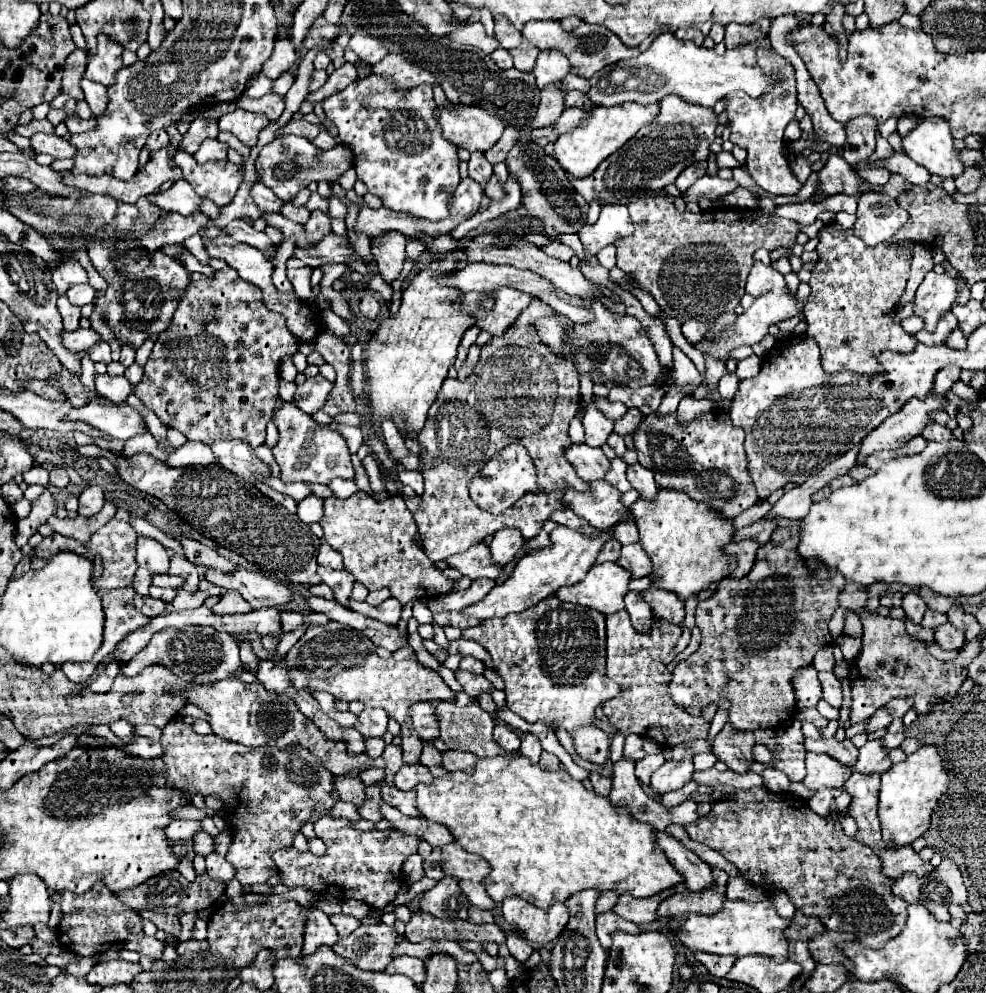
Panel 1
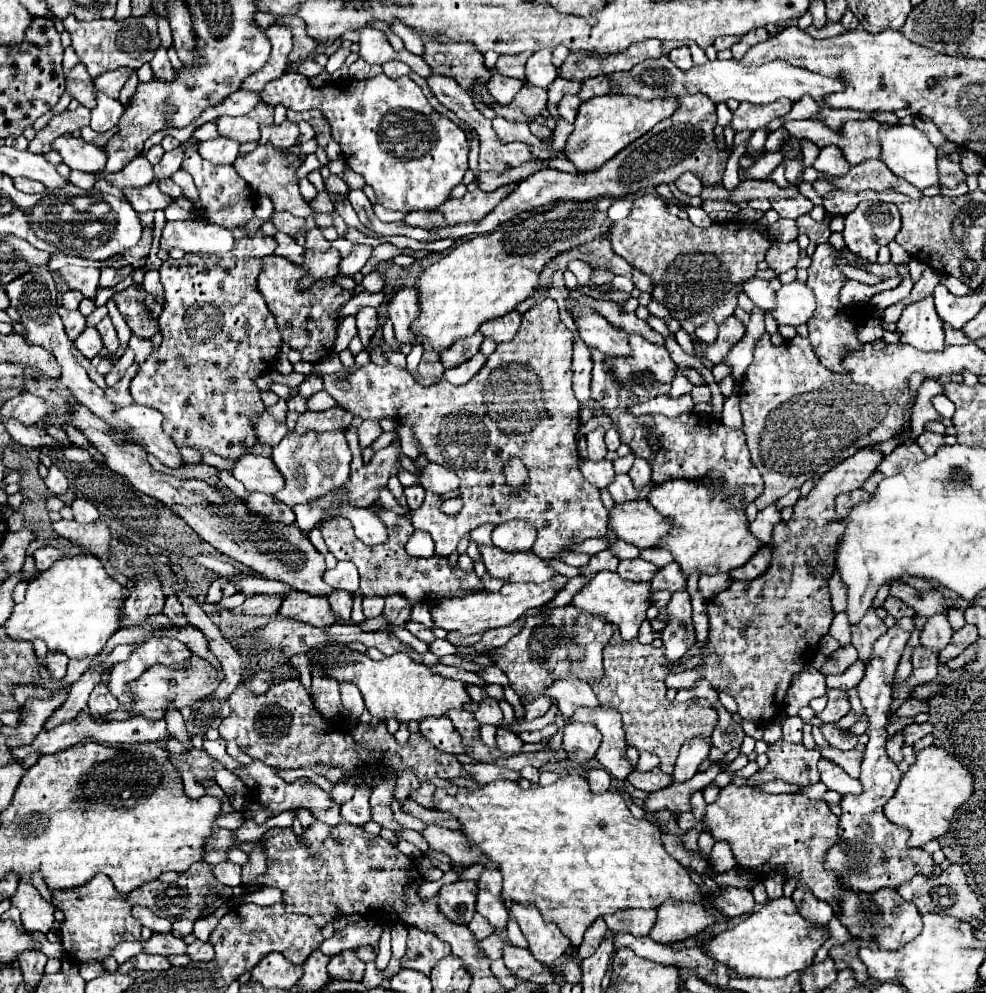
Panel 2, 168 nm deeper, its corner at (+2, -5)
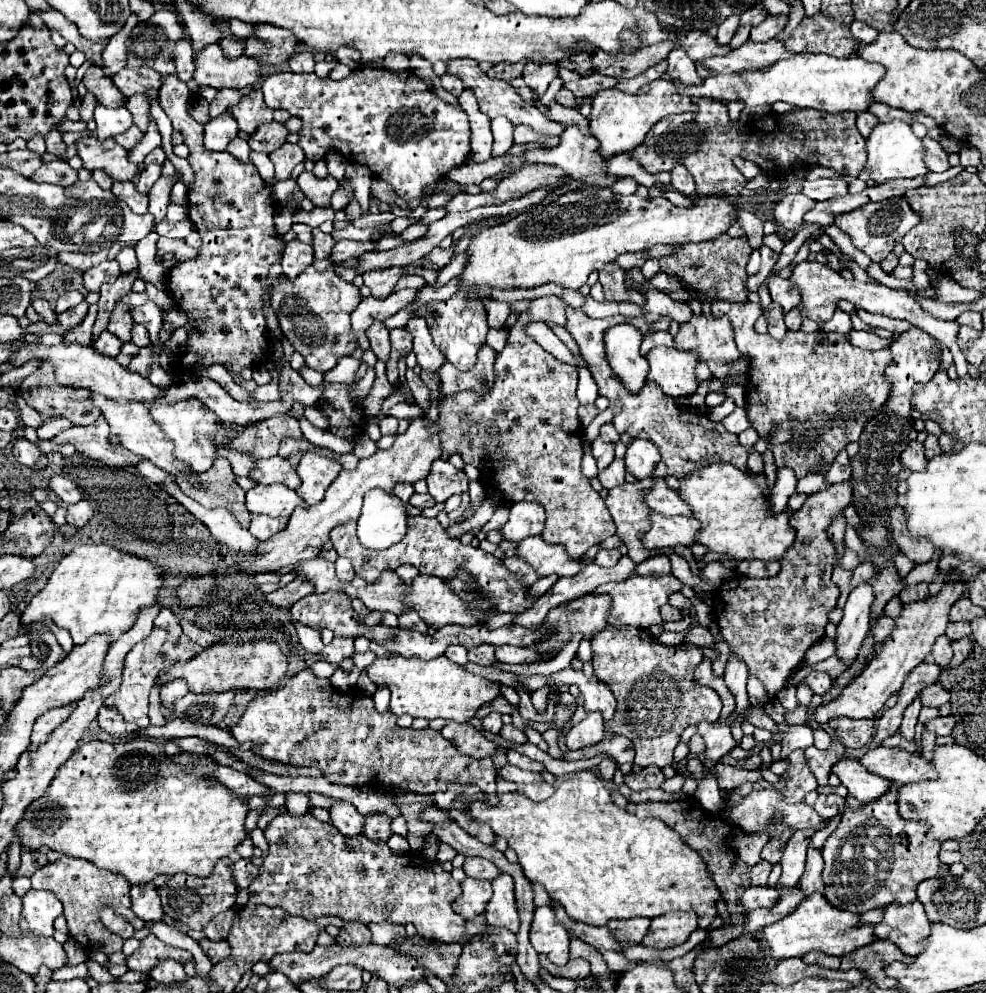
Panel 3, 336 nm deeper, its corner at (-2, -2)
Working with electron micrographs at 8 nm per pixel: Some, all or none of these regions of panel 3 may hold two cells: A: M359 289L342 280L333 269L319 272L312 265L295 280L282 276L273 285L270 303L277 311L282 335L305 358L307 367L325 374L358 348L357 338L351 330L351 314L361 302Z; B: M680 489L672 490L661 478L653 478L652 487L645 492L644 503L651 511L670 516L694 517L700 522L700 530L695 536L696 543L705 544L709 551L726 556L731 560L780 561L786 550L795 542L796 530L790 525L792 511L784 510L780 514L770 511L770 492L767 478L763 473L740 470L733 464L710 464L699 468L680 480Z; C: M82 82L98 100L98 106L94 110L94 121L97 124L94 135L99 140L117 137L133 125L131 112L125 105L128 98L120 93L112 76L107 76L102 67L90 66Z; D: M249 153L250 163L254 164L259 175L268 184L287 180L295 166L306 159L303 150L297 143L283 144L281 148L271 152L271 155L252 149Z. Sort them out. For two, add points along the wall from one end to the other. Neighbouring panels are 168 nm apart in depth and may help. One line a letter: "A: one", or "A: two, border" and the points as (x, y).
A: one
B: two, border (678, 491), (679, 496), (690, 508), (693, 516)
C: two, border (98, 104), (100, 103), (107, 107), (125, 106)
D: two, border (269, 155), (268, 157), (274, 165), (273, 183)

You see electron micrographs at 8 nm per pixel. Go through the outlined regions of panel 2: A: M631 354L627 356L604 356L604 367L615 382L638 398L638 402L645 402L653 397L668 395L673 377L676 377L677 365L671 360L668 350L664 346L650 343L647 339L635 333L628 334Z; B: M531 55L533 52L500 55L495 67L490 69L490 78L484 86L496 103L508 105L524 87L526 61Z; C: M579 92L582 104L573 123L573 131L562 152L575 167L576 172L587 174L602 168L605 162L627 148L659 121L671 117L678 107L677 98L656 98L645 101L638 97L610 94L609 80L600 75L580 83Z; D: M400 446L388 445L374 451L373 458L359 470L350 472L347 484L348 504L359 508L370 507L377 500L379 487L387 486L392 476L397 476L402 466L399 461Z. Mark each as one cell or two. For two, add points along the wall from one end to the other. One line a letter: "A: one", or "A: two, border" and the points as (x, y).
A: one
B: two, border (495, 67), (498, 72), (504, 75), (522, 80)
C: two, border (609, 94), (595, 95), (582, 102)
D: one

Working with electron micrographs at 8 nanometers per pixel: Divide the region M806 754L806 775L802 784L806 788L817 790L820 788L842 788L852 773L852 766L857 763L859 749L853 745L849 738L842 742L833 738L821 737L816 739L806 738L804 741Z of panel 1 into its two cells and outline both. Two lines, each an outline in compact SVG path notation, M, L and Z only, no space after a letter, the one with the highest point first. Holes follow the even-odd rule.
M821 737L818 740L806 738L804 745L807 752L828 754L831 758L850 768L857 763L859 757L859 749L853 745L849 738L844 739L842 742L836 740L835 737Z
M807 752L806 775L802 784L806 788L842 788L851 776L852 769L844 766L828 754Z

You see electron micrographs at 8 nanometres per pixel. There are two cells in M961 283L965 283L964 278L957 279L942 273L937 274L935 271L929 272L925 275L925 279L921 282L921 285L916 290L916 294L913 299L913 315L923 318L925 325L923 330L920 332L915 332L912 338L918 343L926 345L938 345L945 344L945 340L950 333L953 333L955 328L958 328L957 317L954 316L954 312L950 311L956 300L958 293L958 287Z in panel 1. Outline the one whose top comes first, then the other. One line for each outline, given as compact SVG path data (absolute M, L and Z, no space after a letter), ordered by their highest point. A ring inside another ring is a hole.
M932 271L925 275L913 299L912 315L923 318L925 323L923 330L929 333L935 332L941 315L950 311L950 308L955 305L961 283L965 283L964 278L954 278L944 271L939 274Z
M953 311L945 312L941 315L939 322L937 323L935 332L929 333L925 330L920 330L920 332L915 332L912 338L918 343L926 345L938 345L945 344L945 340L950 333L953 333L955 328L958 328L957 317L954 316Z

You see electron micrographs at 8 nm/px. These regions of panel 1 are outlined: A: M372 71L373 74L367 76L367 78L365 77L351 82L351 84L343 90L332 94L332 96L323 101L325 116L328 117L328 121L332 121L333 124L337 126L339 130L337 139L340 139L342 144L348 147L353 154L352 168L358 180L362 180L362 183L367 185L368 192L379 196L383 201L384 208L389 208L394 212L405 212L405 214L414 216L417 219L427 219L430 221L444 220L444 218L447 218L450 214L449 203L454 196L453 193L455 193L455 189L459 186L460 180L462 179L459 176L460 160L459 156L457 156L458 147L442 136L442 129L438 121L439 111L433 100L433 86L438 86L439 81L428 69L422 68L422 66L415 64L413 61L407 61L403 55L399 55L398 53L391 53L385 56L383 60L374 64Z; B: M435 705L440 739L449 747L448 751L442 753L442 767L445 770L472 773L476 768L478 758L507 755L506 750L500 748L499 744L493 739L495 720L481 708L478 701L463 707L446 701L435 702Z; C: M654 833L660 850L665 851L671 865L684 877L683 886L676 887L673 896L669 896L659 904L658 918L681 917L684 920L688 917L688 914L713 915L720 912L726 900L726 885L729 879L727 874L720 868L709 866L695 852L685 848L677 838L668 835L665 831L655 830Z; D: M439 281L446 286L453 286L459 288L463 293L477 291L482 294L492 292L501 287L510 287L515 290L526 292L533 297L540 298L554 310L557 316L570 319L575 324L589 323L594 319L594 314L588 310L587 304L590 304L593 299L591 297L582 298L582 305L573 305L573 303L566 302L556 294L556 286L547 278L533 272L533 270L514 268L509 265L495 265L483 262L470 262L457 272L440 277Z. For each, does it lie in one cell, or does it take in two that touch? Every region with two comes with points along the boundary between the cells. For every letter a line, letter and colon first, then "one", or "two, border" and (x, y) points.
A: two, border (373, 73), (389, 76), (401, 88), (413, 87), (424, 82), (432, 86)
B: two, border (449, 749), (470, 751), (478, 757)
C: two, border (712, 868), (711, 872), (715, 883), (710, 887), (701, 891), (694, 891), (683, 886)
D: one

